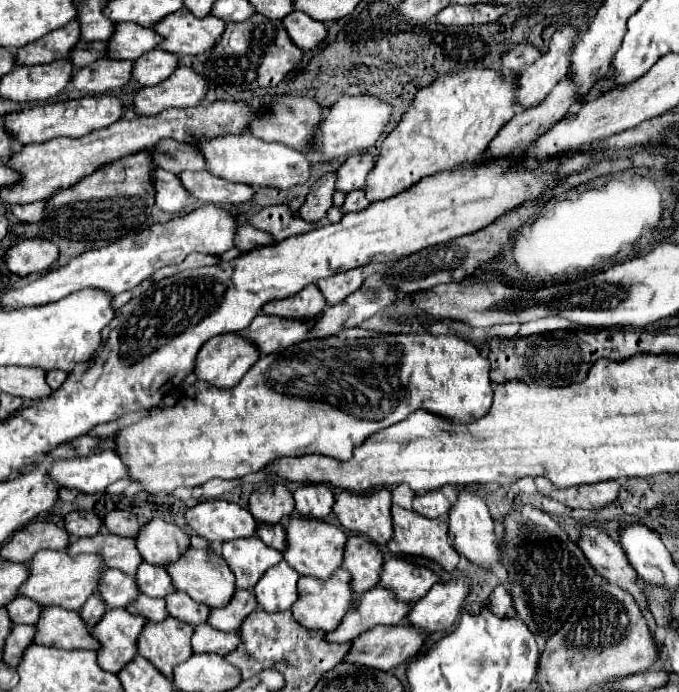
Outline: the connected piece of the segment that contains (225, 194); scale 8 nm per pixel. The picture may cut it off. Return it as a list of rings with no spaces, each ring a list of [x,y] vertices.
[[[184,171],[180,173],[184,189],[202,203],[214,205],[242,205],[252,199],[254,189],[246,183],[230,183],[210,175],[208,171]]]

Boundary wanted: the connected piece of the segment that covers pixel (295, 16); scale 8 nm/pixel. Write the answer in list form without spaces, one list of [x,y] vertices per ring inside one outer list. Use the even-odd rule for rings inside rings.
[[[292,11],[290,15],[286,15],[282,19],[282,23],[284,23],[292,43],[298,43],[298,47],[304,51],[314,49],[326,37],[326,27],[322,23],[310,19],[302,11]]]

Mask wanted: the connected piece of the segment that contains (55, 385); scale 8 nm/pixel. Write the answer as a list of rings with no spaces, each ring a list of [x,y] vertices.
[[[48,371],[46,381],[48,381],[50,389],[52,389],[52,391],[56,391],[56,389],[60,389],[60,387],[62,387],[62,383],[66,381],[66,373],[64,373],[64,371]]]

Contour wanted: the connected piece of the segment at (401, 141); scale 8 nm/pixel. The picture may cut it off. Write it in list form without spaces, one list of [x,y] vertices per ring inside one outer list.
[[[462,69],[456,73],[448,73],[438,77],[432,85],[422,87],[416,95],[410,107],[404,111],[398,125],[386,135],[380,147],[380,155],[376,161],[376,167],[370,171],[366,181],[366,197],[370,201],[382,201],[388,197],[394,197],[402,191],[406,191],[410,185],[418,183],[422,177],[454,169],[460,163],[470,163],[474,159],[480,159],[494,139],[494,135],[500,131],[504,123],[508,123],[516,113],[516,91],[518,81],[516,75],[506,79],[502,71],[494,69]]]

